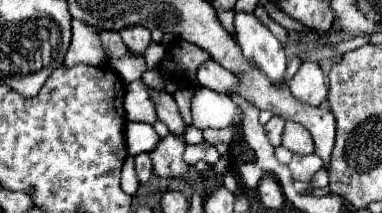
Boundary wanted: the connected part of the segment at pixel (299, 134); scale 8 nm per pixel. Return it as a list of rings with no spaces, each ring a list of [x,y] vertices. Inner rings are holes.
[[[287,121],[283,131],[283,147],[287,147],[297,155],[309,155],[313,153],[313,139],[303,125]]]

